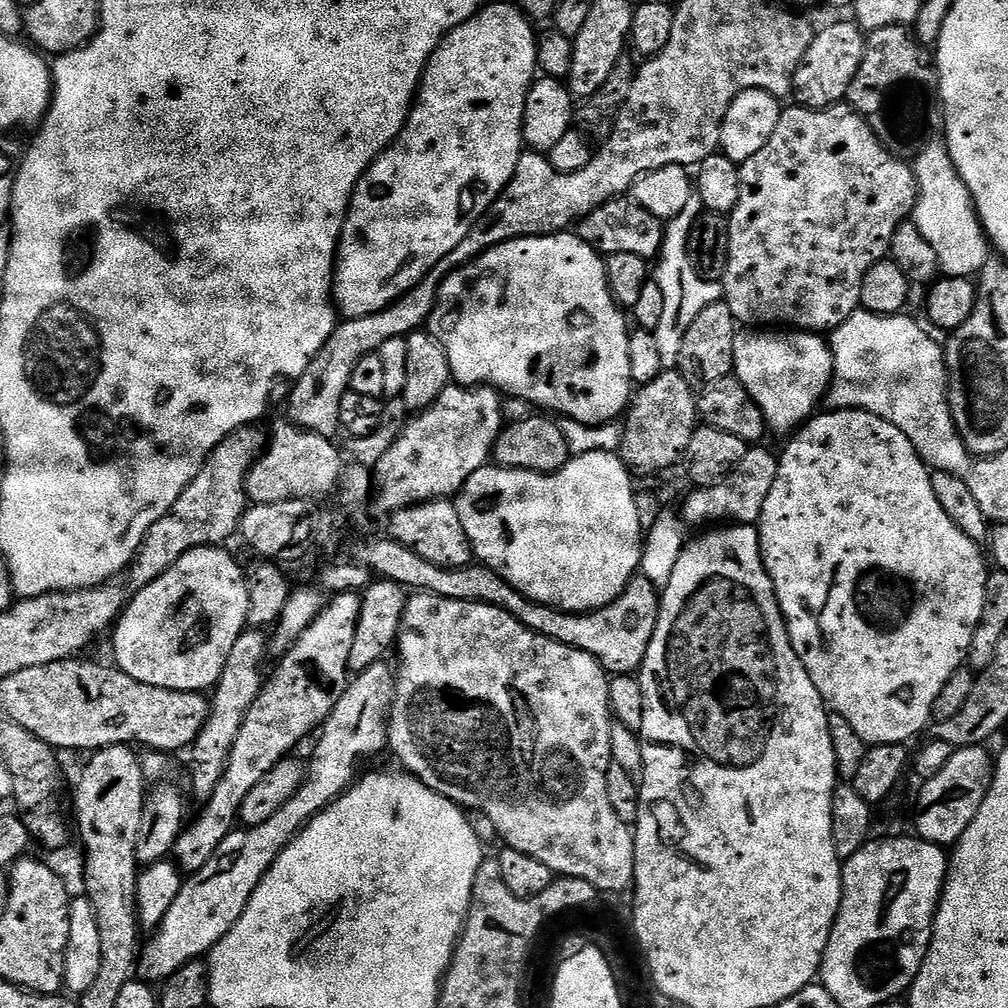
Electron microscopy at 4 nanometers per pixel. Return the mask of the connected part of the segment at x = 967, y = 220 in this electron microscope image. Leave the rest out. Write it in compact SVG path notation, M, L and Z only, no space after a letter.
M951 167L932 168L928 172L932 181L921 179L914 223L921 237L933 247L937 255L939 271L945 277L975 277L981 266L990 259L990 241L984 234L976 205L966 185L960 183Z

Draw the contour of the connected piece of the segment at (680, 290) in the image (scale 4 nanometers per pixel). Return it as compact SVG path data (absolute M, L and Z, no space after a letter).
M690 212L677 213L670 222L667 221L662 249L658 256L658 270L654 272L655 283L662 290L663 302L660 306L660 320L658 322L658 332L653 335L657 344L661 363L672 363L679 357L681 339L685 336L686 330L698 314L712 304L719 303L724 296L723 287L702 286L696 279L695 263L688 252L689 232L695 224L695 215Z

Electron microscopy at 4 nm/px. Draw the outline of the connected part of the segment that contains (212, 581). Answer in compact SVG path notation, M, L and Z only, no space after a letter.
M220 546L190 550L157 580L143 585L139 589L140 593L129 599L115 625L115 667L130 678L150 686L201 694L215 689L224 673L224 663L228 661L234 642L238 642L238 638L246 630L250 610L249 577L244 577L239 562L230 553L223 552L224 550Z

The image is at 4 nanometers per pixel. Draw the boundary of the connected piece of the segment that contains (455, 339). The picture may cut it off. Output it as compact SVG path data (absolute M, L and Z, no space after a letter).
M565 230L554 232L546 236L519 236L517 240L508 240L489 248L487 252L476 257L444 277L440 292L436 296L436 305L429 318L427 327L431 335L441 344L448 356L451 379L460 386L491 386L503 390L509 397L524 399L535 405L537 409L547 410L549 413L561 412L560 416L569 420L576 420L584 425L603 425L625 415L634 395L634 381L631 372L630 329L628 320L623 316L621 305L617 304L612 289L608 287L608 269L605 261L583 240L575 236L575 231Z

